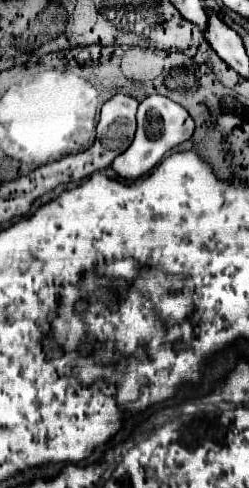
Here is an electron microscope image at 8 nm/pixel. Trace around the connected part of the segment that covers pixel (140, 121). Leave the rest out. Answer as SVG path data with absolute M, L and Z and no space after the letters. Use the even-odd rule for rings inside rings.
M149 95L139 103L137 109L137 133L135 133L135 141L131 143L131 147L121 153L115 161L113 161L113 171L123 177L123 179L137 179L143 177L145 173L149 173L167 151L171 151L173 147L177 147L179 143L191 139L193 135L193 119L187 113L185 107L181 107L179 103L163 97L163 95Z

